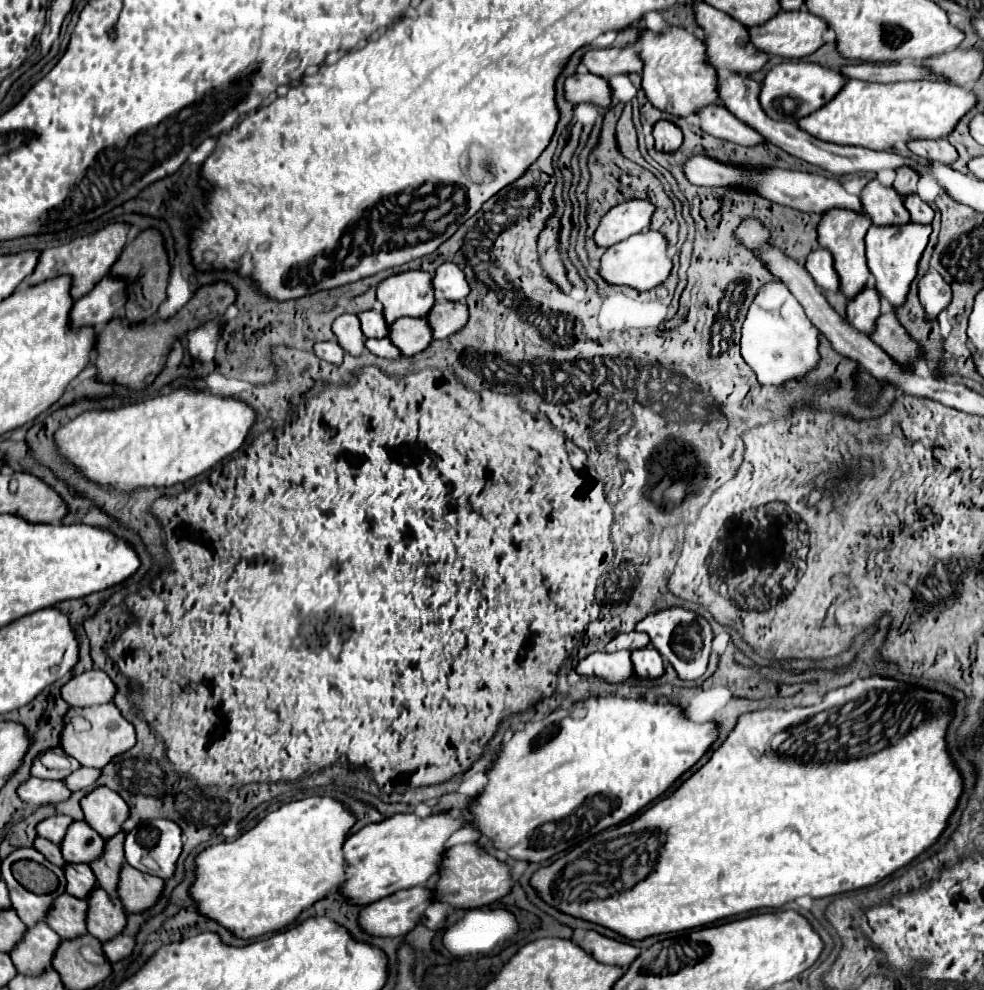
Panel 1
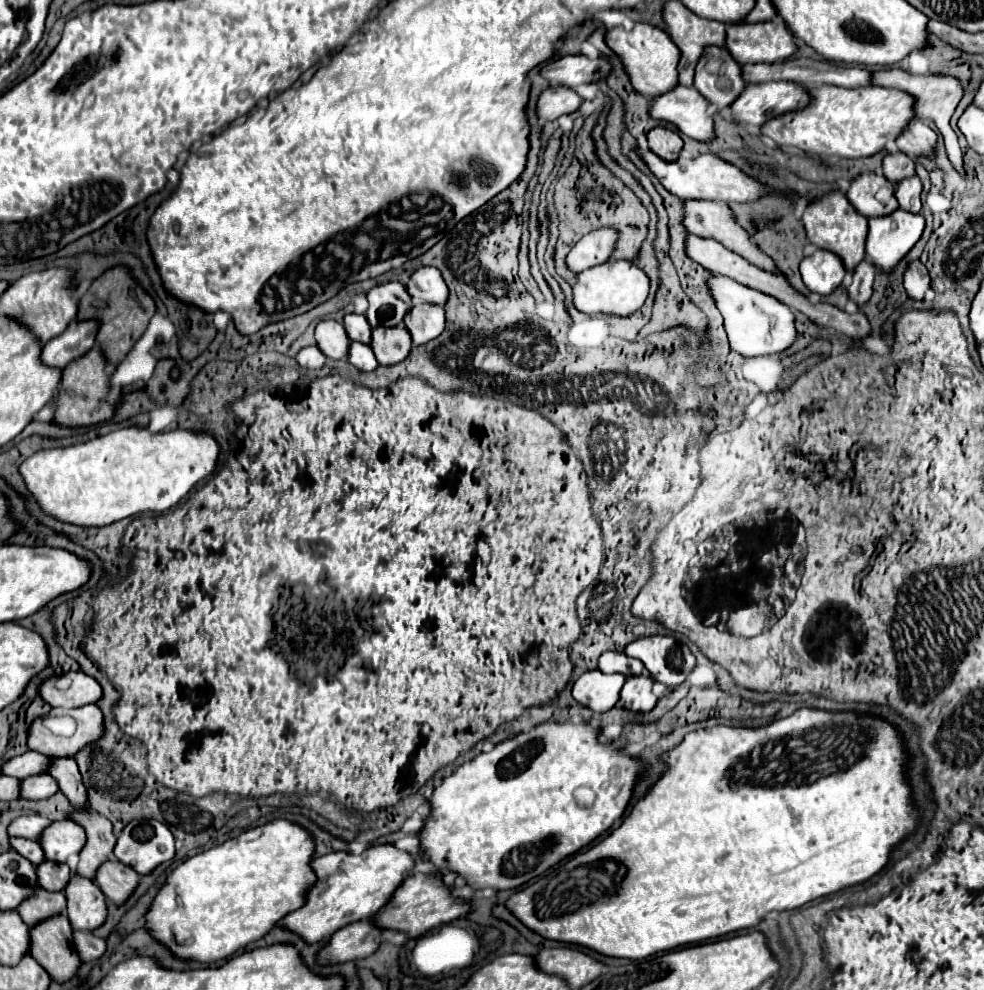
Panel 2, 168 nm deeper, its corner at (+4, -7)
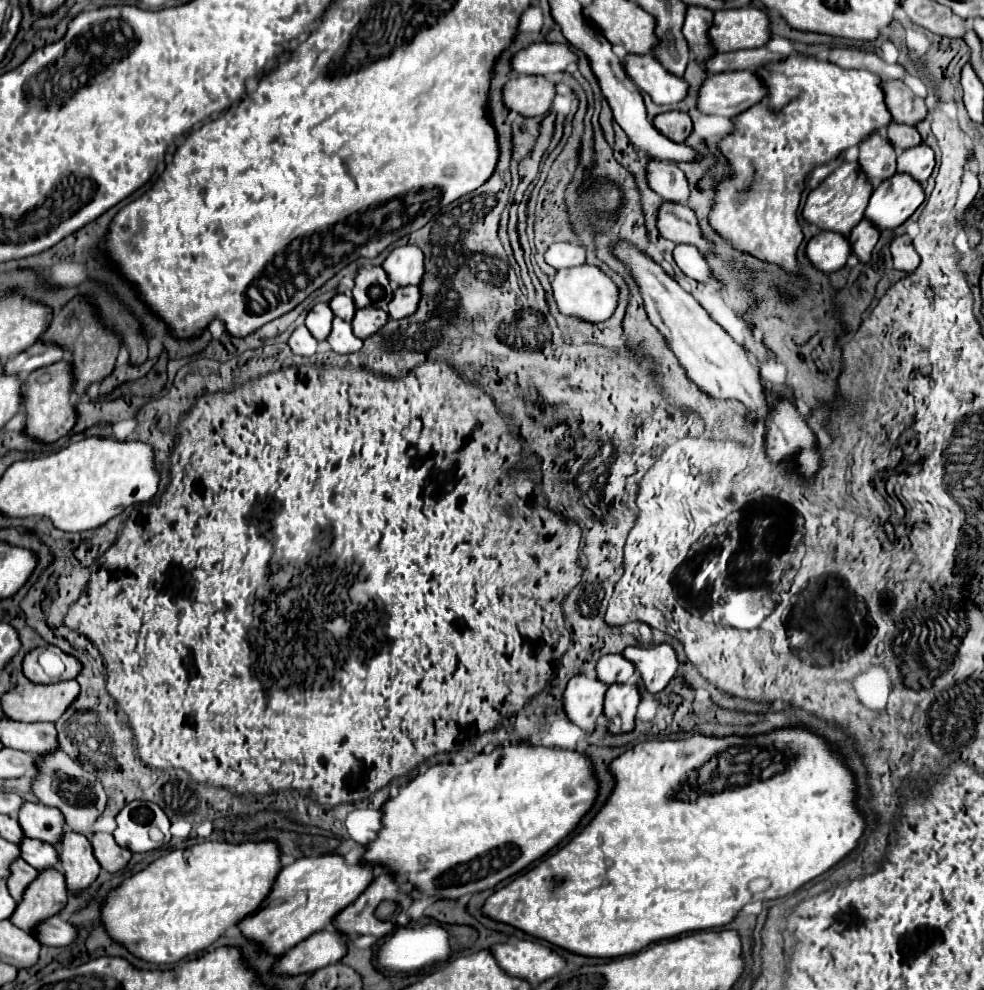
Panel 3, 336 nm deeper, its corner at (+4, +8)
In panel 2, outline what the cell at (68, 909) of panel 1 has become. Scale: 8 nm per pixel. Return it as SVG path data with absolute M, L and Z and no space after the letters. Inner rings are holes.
M38 891L34 899L28 899L18 907L18 915L28 927L36 927L40 921L50 919L54 915L60 915L66 909L66 895L64 893L50 893L50 891Z

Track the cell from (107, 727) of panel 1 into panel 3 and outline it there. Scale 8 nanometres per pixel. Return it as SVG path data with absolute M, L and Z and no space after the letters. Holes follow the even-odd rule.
M78 682L54 684L26 684L14 686L2 696L2 710L12 720L22 722L54 722L68 708L70 700L78 696Z

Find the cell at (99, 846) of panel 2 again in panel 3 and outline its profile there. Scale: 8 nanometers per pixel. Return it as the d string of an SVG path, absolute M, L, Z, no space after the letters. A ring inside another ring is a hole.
M60 748L36 758L36 776L32 782L32 794L40 800L40 804L58 808L68 828L72 832L82 832L82 834L88 832L88 828L96 822L96 818L104 812L106 806L106 794L102 782L94 774L86 772Z

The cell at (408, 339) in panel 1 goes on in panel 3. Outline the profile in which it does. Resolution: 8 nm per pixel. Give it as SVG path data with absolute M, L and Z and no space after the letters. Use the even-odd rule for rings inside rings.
M358 308L352 320L352 332L360 340L372 336L388 322L388 314L380 308Z

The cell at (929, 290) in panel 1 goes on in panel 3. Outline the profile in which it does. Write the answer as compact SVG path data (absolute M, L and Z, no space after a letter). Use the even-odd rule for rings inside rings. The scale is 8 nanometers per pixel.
M908 234L896 236L890 244L892 258L894 258L894 268L902 272L912 272L920 264L920 256L912 244L912 238Z

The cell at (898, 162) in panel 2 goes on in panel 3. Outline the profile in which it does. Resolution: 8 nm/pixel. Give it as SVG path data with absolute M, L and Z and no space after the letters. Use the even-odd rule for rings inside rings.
M890 122L888 124L888 138L892 140L894 148L898 152L912 148L912 144L920 144L920 132L916 130L916 126L908 126L908 124L898 124L898 122Z

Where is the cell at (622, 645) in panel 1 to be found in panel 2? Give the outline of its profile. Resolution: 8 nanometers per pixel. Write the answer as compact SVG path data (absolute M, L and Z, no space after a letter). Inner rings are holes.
M606 651L598 659L598 667L602 667L604 673L622 673L622 675L640 675L644 673L644 665L640 659L628 657L624 651Z

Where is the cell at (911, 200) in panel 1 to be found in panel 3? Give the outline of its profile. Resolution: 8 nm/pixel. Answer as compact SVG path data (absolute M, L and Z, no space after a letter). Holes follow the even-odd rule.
M924 142L918 146L906 148L898 156L898 172L906 172L914 176L918 178L918 182L928 180L928 176L932 174L932 168L934 168L934 150Z

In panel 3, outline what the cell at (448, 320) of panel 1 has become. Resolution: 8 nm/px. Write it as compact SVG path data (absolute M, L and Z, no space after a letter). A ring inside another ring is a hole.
M400 286L394 290L394 298L388 304L388 316L394 320L406 318L416 312L420 292L416 286Z

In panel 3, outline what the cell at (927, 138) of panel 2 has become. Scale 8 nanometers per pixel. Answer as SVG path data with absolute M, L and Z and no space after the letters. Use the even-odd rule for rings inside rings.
M900 80L882 82L882 90L886 96L886 106L888 106L894 122L916 124L922 118L926 118L926 114L928 114L926 100L918 98L904 82L900 82Z

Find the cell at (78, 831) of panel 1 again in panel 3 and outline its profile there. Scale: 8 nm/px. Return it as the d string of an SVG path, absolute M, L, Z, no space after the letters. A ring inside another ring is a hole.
M24 802L18 812L18 824L28 838L38 838L48 844L58 844L62 838L62 814L56 808Z

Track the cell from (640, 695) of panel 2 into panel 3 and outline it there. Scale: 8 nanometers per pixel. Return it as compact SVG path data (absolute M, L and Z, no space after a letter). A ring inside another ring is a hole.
M612 684L604 696L604 716L608 718L608 732L620 734L634 728L636 708L640 704L638 686Z

